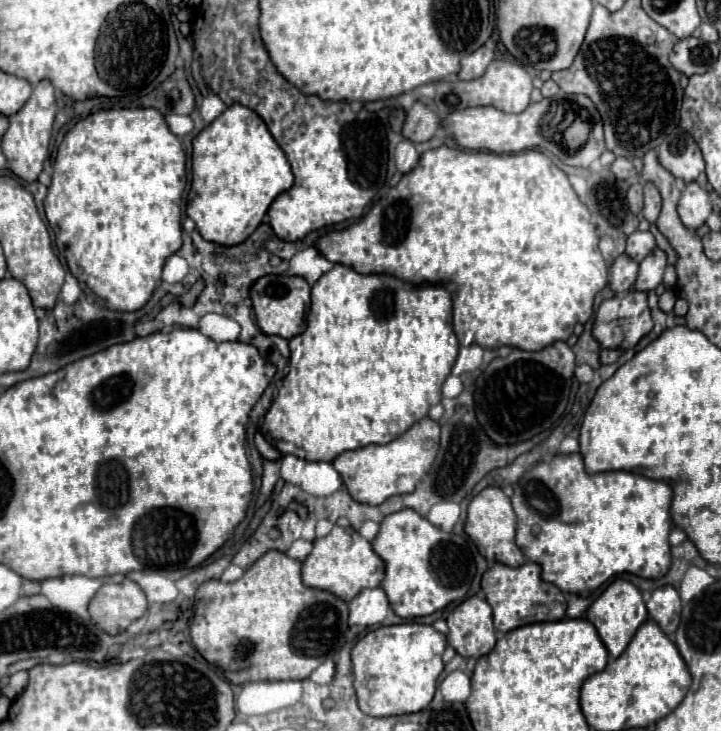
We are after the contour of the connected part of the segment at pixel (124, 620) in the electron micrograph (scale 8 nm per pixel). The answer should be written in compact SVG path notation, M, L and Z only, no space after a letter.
M129 578L121 582L105 582L89 602L91 620L107 634L127 630L127 626L141 618L145 610L145 592Z

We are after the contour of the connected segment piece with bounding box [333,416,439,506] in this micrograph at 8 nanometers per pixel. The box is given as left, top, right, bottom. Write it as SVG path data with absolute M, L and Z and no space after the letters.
M429 416L421 418L413 428L409 428L403 436L395 438L389 444L369 444L359 450L343 452L335 458L333 466L341 472L341 478L349 490L349 494L363 504L383 504L389 496L413 492L419 480L431 468L439 450L439 424Z

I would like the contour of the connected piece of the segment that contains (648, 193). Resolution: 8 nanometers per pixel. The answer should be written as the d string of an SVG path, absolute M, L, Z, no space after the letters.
M645 182L643 188L645 188L645 208L643 208L641 216L653 224L661 212L661 194L659 194L657 186L651 182Z

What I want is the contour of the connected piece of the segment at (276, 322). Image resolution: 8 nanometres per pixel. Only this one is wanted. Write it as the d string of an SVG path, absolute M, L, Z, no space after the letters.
M267 274L253 282L249 298L253 302L253 310L257 314L259 326L265 334L275 334L281 338L293 338L305 330L305 302L301 298L301 290L311 288L301 276L277 276Z

